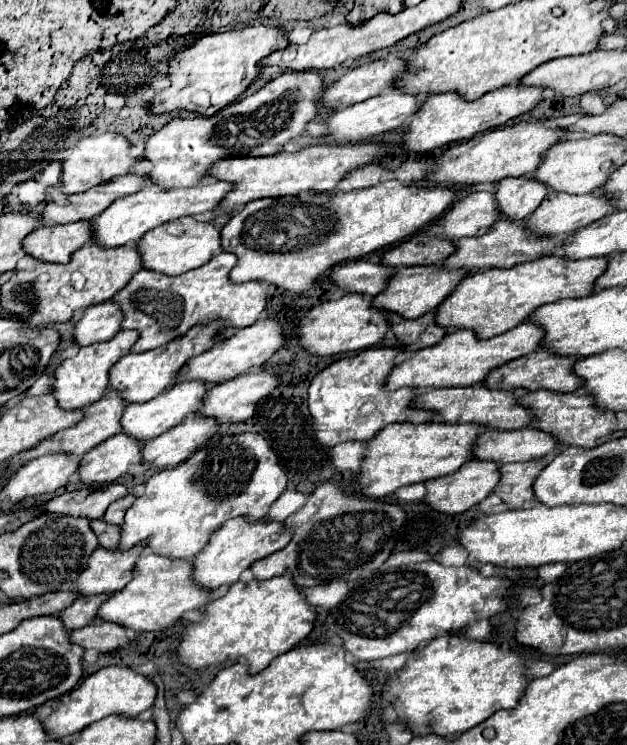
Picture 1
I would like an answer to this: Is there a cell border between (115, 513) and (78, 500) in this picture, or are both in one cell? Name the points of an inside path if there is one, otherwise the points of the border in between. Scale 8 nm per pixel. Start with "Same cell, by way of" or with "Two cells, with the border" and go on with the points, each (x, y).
Two cells, with the border (102, 519), (110, 504), (120, 500), (120, 498), (124, 498), (130, 492)

